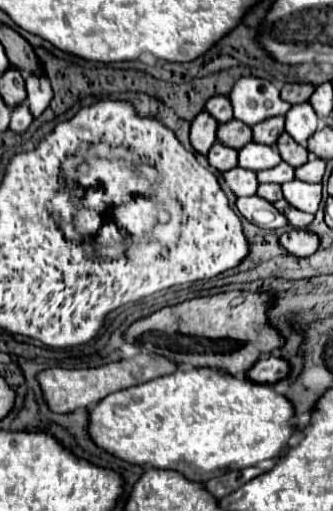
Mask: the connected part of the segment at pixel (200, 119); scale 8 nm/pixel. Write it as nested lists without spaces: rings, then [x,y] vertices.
[[[206,110],[200,112],[192,120],[192,128],[190,128],[190,142],[194,150],[198,150],[200,154],[208,154],[210,146],[216,142],[216,130],[218,130],[216,118],[212,118],[212,114],[208,114]]]

